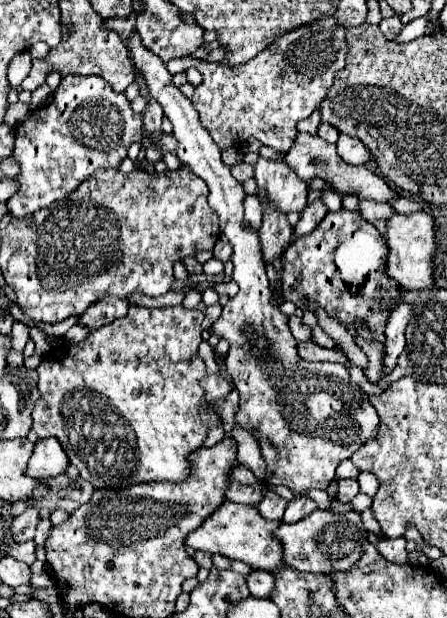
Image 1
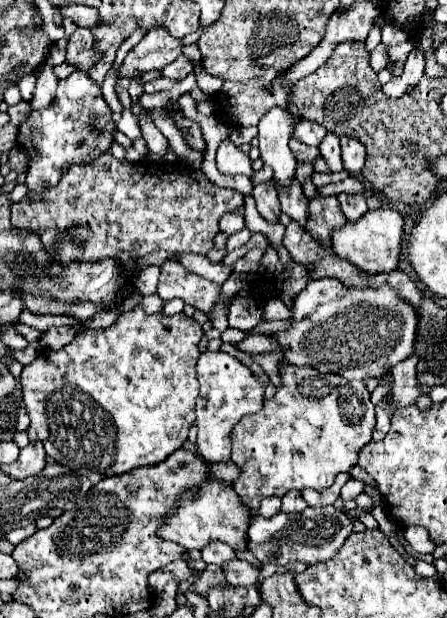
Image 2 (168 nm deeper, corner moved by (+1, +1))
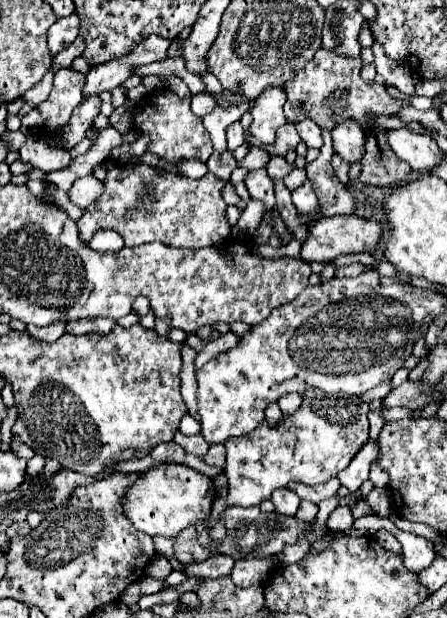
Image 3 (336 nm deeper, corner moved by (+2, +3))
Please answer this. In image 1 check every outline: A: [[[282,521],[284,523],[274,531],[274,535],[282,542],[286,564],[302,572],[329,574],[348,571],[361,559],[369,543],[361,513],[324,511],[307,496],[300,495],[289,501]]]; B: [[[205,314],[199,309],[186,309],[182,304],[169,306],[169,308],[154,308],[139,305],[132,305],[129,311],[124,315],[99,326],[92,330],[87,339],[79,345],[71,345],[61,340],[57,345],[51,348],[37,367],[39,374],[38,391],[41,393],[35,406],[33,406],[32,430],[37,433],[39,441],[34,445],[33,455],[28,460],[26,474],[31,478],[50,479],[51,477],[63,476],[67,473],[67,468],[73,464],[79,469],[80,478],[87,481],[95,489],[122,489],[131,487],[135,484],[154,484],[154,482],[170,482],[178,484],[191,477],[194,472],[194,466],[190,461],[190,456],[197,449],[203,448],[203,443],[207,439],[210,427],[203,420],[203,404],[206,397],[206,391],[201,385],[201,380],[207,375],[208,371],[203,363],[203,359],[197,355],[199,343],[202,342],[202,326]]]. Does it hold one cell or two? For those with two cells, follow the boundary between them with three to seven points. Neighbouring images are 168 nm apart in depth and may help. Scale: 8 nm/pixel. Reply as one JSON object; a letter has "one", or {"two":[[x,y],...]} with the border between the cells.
{"A":{"two":[[317,507],[309,516],[305,516],[295,522],[284,523]]},"B":{"two":[[39,438],[49,435],[55,436],[71,463]]}}

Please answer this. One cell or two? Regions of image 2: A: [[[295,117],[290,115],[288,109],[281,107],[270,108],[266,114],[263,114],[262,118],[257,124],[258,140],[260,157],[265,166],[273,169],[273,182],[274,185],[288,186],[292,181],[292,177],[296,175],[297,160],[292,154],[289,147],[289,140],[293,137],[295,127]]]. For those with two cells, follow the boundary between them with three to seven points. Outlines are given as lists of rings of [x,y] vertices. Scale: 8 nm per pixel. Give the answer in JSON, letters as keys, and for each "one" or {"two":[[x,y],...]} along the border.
{"A":"one"}

